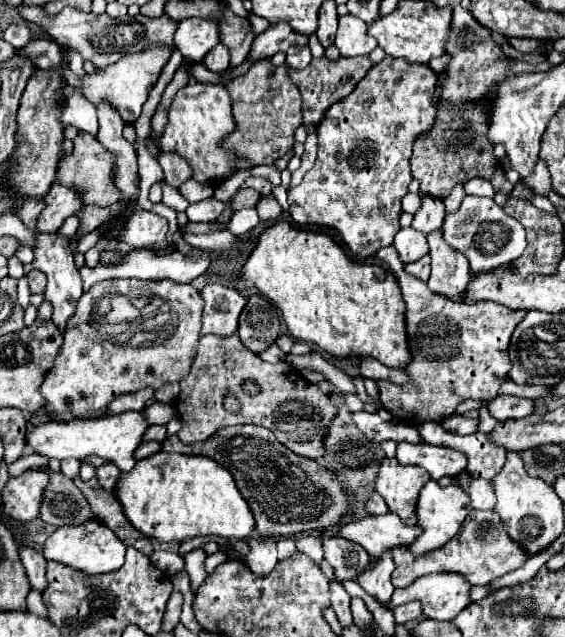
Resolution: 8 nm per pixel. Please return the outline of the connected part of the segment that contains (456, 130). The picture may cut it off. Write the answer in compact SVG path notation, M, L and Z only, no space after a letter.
M487 97L477 99L473 103L461 103L459 107L451 107L449 103L443 103L443 101L437 103L437 115L435 115L435 123L433 123L431 131L427 131L425 135L419 135L413 143L411 173L413 173L413 179L417 179L421 183L421 187L419 187L421 193L431 195L435 199L445 199L455 183L463 183L463 181L473 179L473 177L483 177L483 179L491 181L495 191L499 191L503 195L511 193L513 185L507 181L501 163L495 159L495 155L493 155L495 145L487 137L487 133L489 133L489 113L491 113L489 107L491 107L491 99L487 99Z

